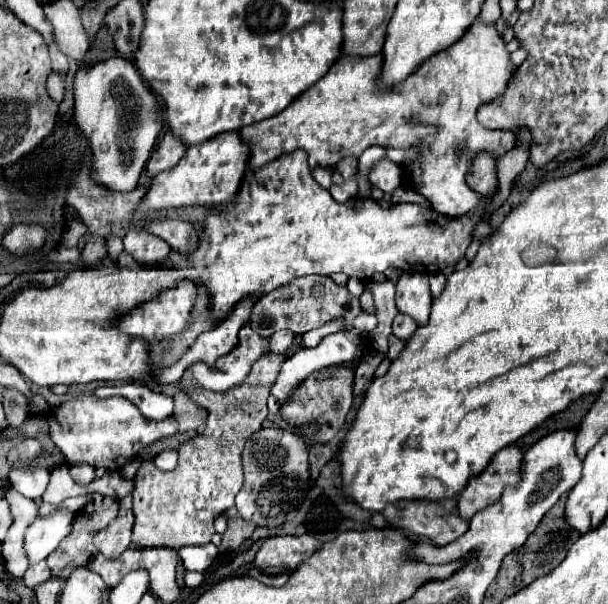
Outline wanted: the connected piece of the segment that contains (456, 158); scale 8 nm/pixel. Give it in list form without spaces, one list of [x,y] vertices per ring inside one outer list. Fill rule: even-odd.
[[[477,20],[459,42],[441,50],[441,54],[429,58],[425,66],[413,70],[413,74],[409,74],[409,78],[405,78],[405,82],[399,82],[397,86],[379,84],[381,66],[381,52],[375,56],[341,56],[317,84],[305,90],[281,114],[275,114],[273,118],[261,120],[257,124],[243,126],[241,136],[251,146],[249,168],[259,168],[267,162],[273,162],[281,154],[293,152],[297,148],[307,150],[309,168],[313,170],[317,166],[333,168],[339,160],[347,156],[359,158],[369,146],[399,150],[409,150],[415,146],[419,150],[419,158],[405,166],[405,176],[411,176],[405,178],[407,186],[427,198],[431,208],[441,216],[459,218],[467,214],[481,200],[481,196],[473,192],[465,182],[471,158],[477,154],[477,150],[489,150],[495,158],[501,158],[515,144],[515,134],[511,130],[489,130],[477,122],[479,106],[497,100],[507,90],[509,82],[517,72],[517,66],[511,62],[511,54],[505,48],[503,36],[495,30],[495,24]]]

